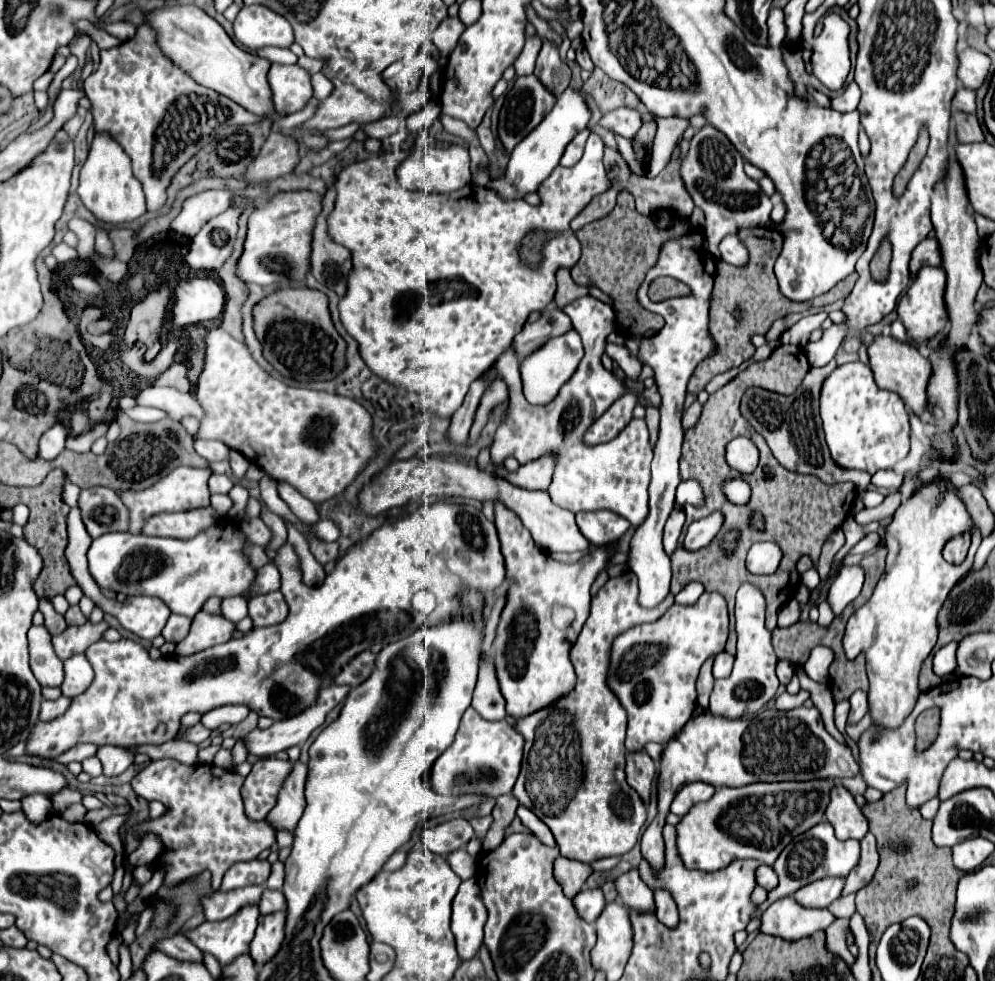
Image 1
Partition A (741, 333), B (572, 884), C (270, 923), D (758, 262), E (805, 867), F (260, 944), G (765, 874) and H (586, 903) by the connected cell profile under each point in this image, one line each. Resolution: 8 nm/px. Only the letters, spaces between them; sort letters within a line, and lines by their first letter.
A D
B
C F
E
G
H

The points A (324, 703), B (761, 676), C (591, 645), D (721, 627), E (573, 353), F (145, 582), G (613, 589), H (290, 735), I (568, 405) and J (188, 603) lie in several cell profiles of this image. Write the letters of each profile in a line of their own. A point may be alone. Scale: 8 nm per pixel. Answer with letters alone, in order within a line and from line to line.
A H
B
C G
D
E
F J
I

